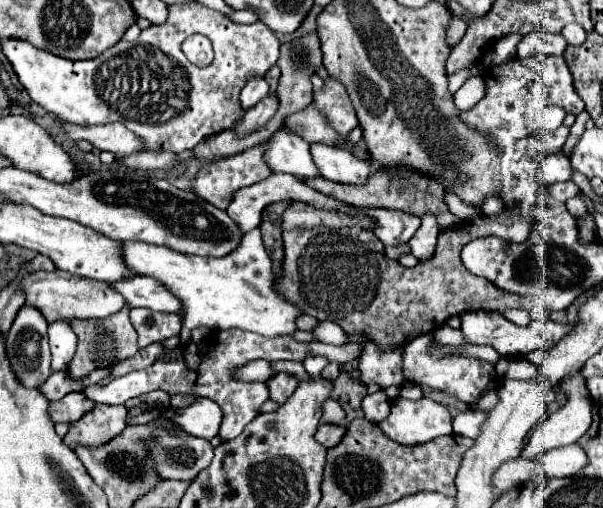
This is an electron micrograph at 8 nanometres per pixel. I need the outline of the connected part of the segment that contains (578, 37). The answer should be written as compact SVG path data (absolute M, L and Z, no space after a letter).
M577 23L567 25L567 27L561 31L561 35L567 39L567 43L569 43L569 45L579 45L579 43L583 43L583 41L585 41L585 37L587 37L585 29L583 29L581 25L577 25Z

